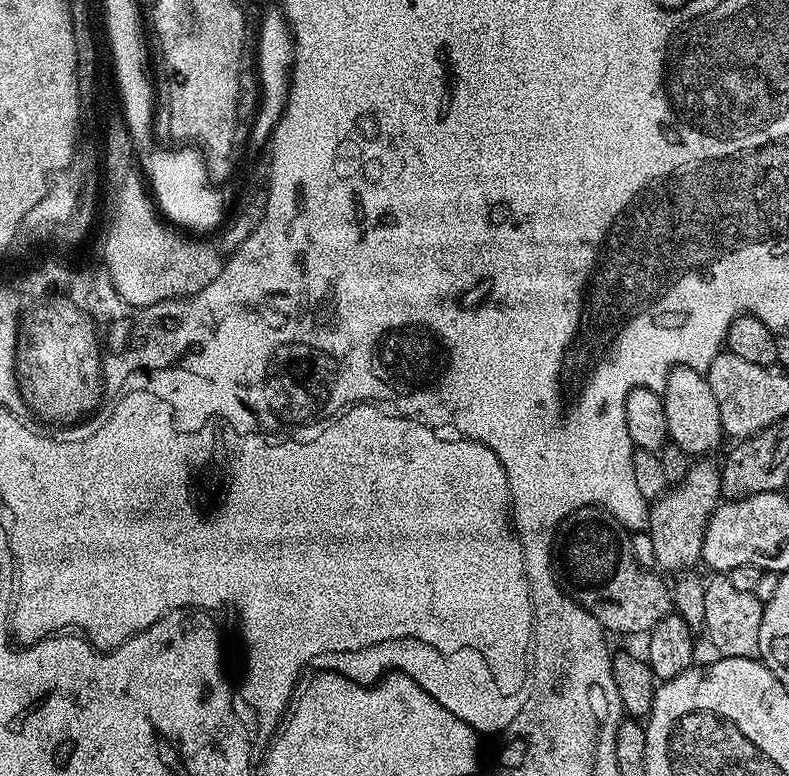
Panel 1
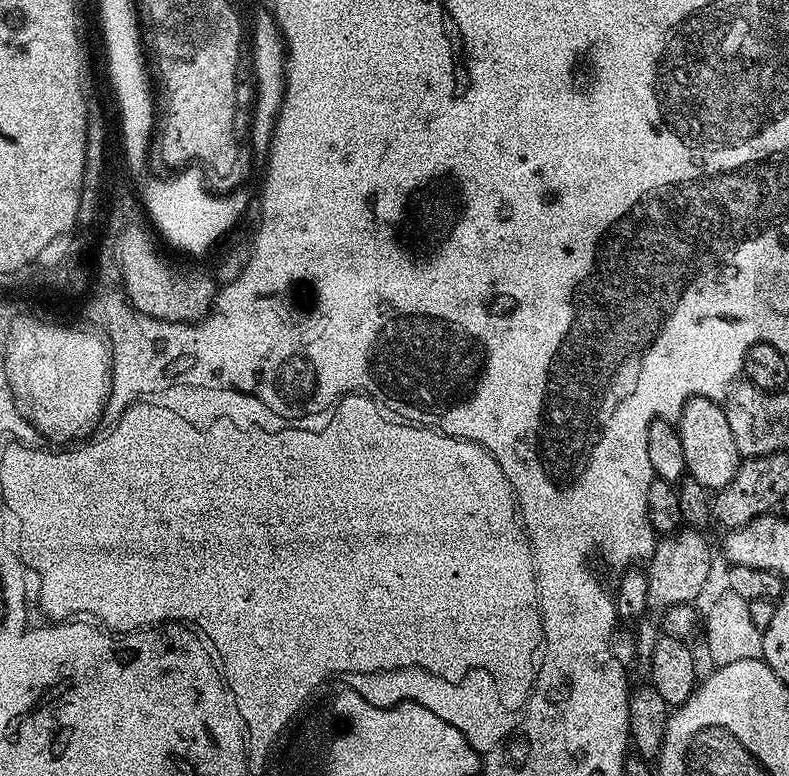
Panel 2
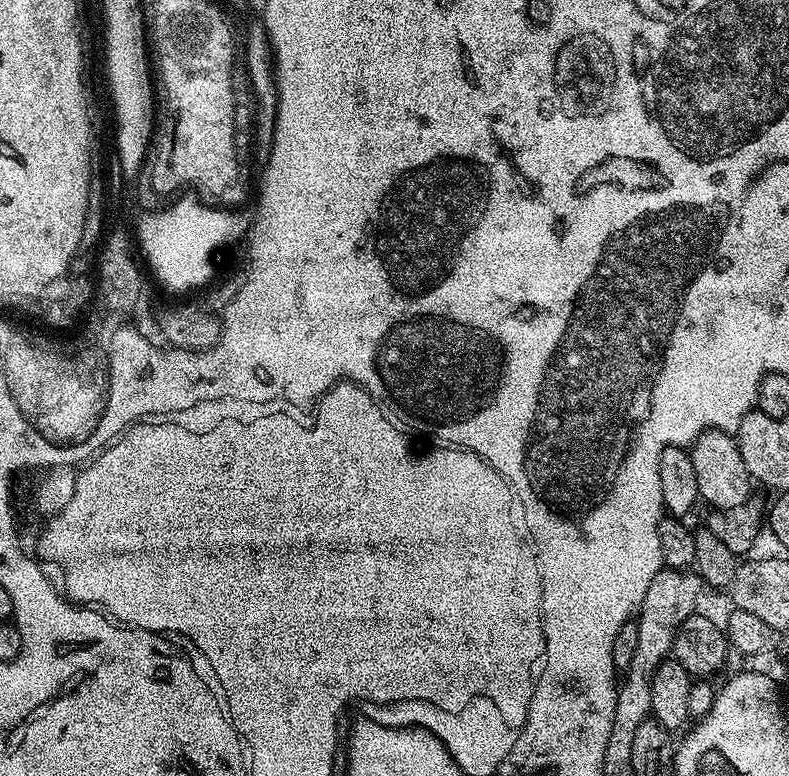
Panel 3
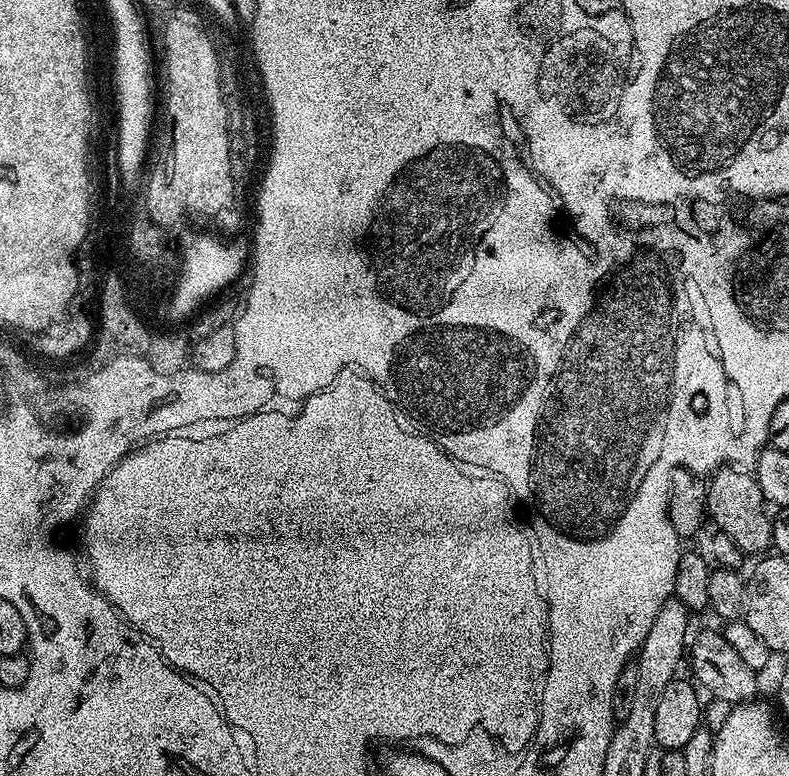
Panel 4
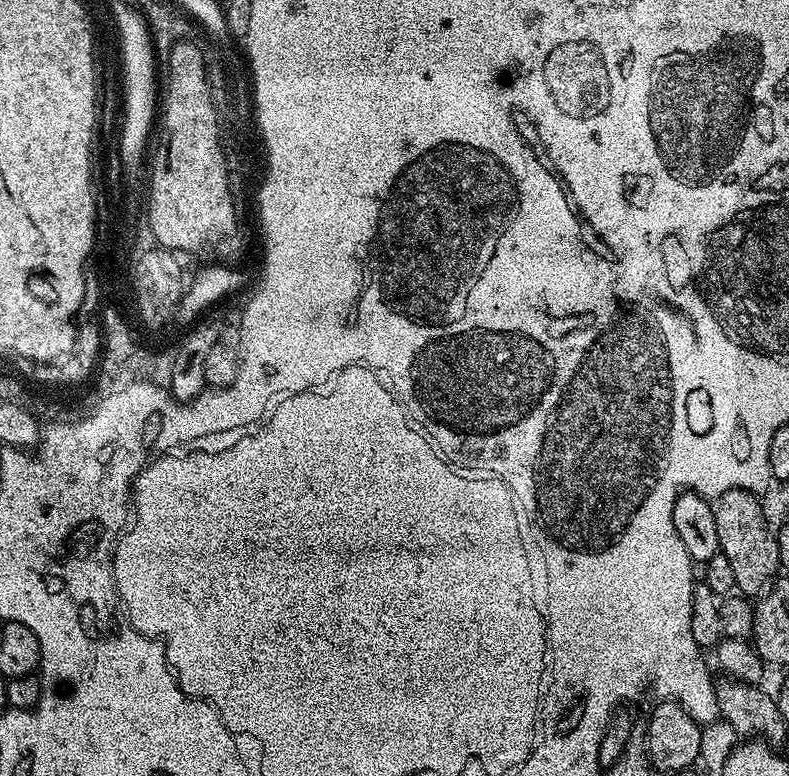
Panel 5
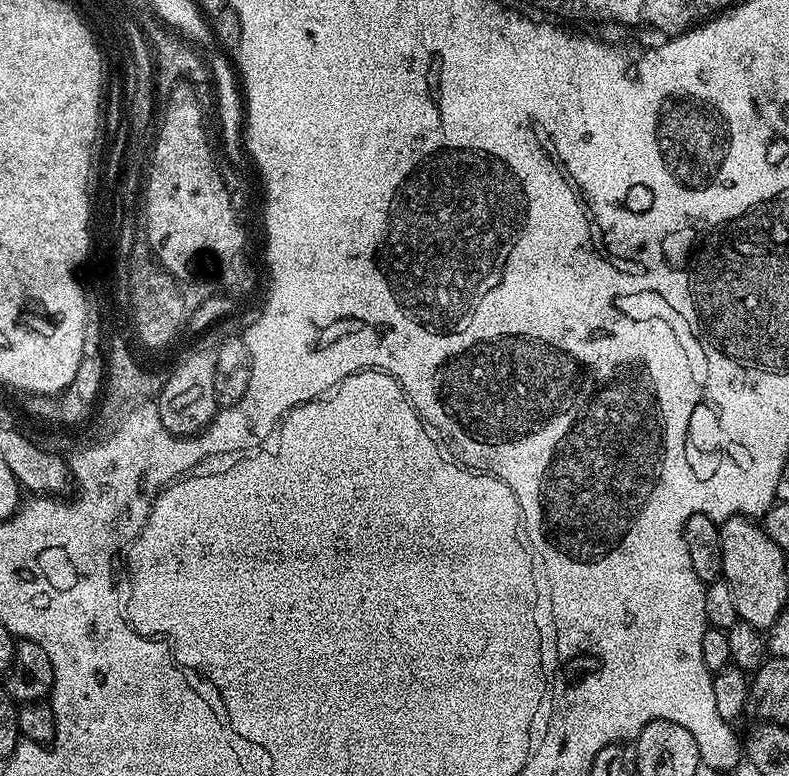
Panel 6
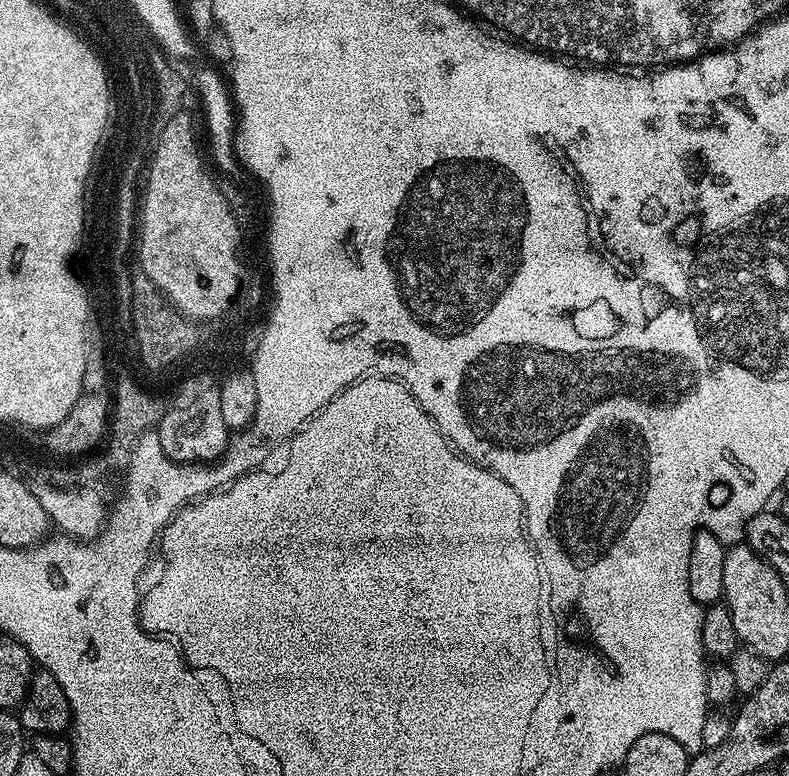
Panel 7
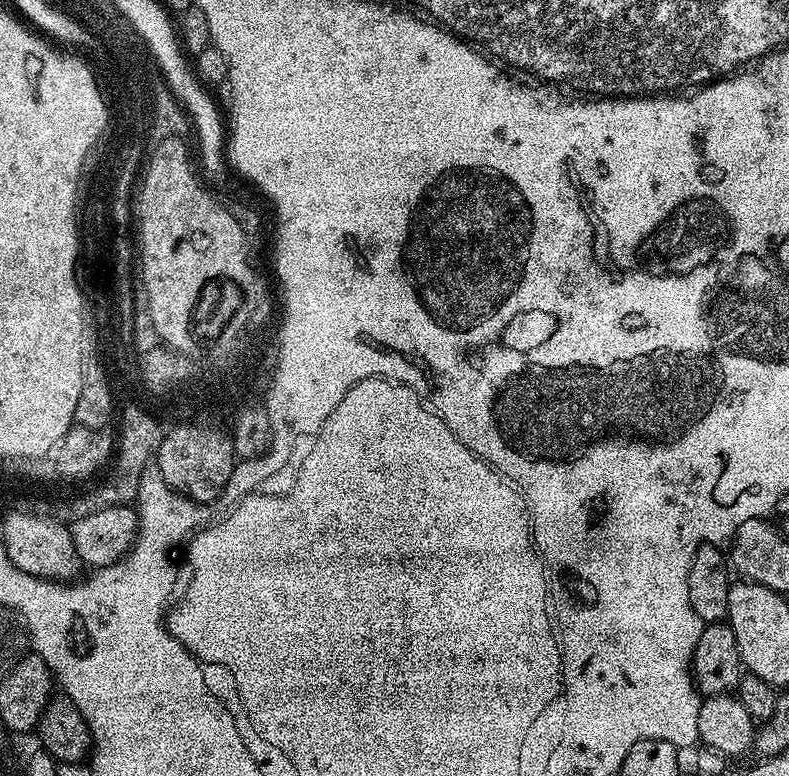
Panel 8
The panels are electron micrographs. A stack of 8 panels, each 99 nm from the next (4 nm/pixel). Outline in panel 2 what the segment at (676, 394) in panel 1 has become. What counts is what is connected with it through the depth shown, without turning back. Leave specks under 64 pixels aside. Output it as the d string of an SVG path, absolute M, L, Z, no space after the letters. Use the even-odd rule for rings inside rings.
M701 396L690 398L684 404L678 431L682 442L682 458L686 458L687 475L694 477L703 488L709 490L719 490L728 485L739 470L742 457L734 442L734 434L730 434L730 422L724 408L715 400Z

